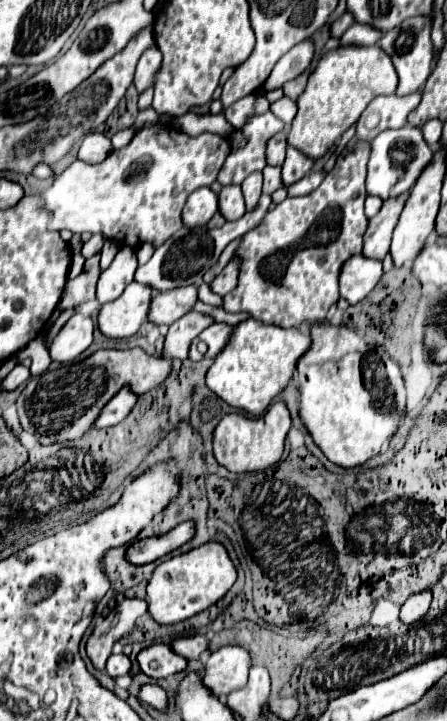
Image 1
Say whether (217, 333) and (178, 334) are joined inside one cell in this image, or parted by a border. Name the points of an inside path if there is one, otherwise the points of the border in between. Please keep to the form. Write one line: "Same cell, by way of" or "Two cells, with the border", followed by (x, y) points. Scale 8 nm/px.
Two cells, with the border (189, 358), (189, 349), (192, 345), (192, 342), (204, 330), (206, 330), (206, 328), (209, 328), (212, 324), (215, 323)

